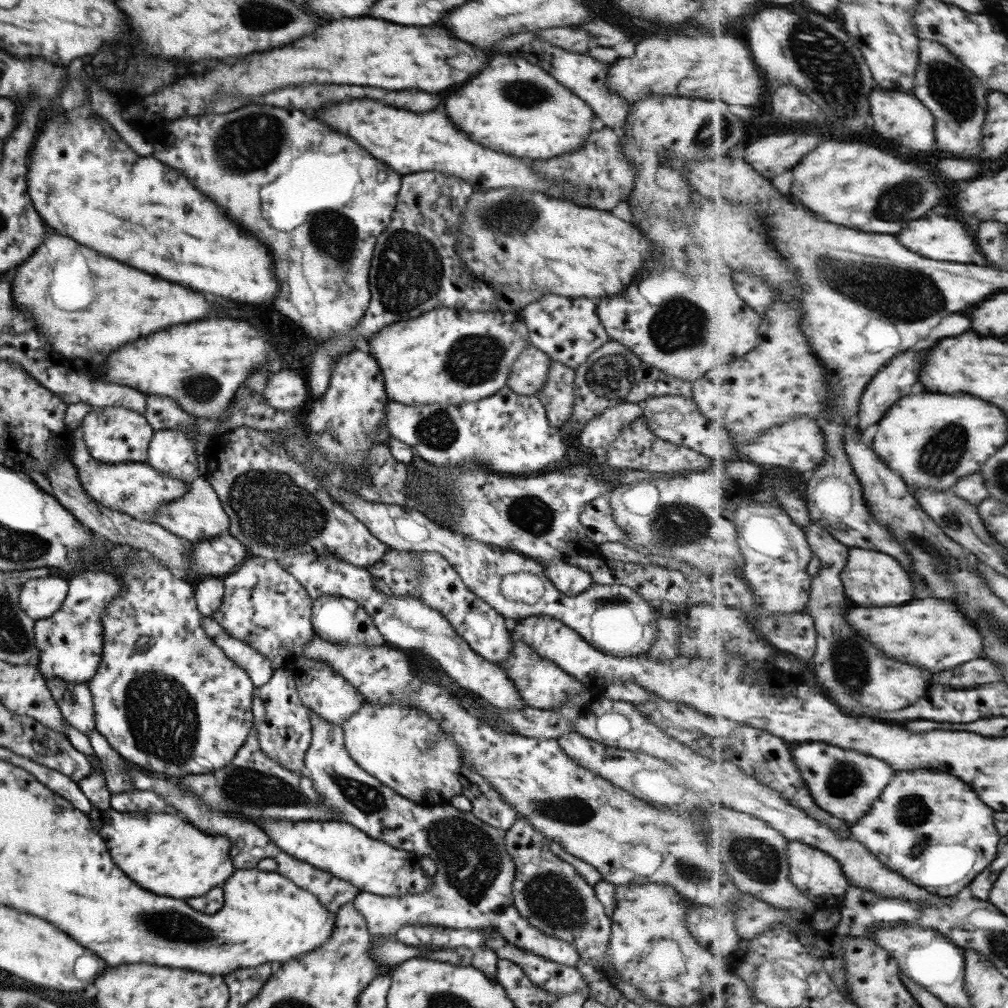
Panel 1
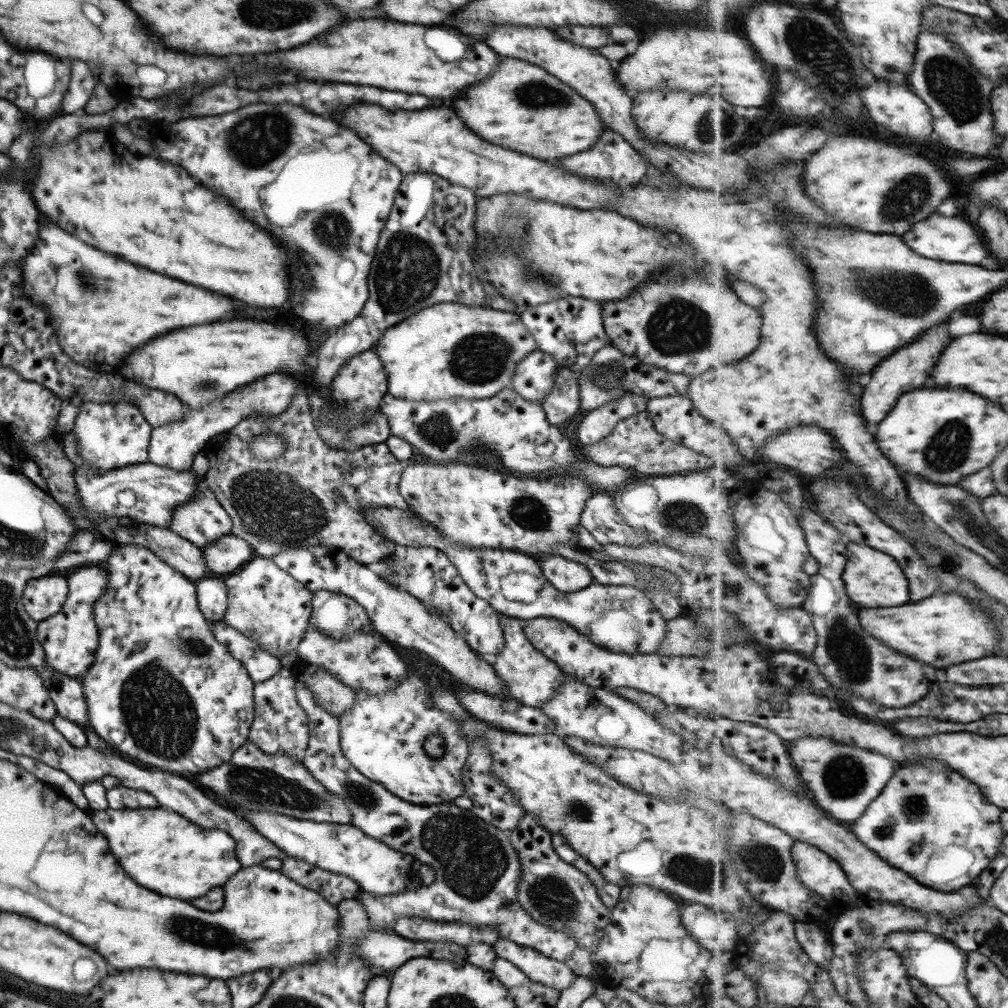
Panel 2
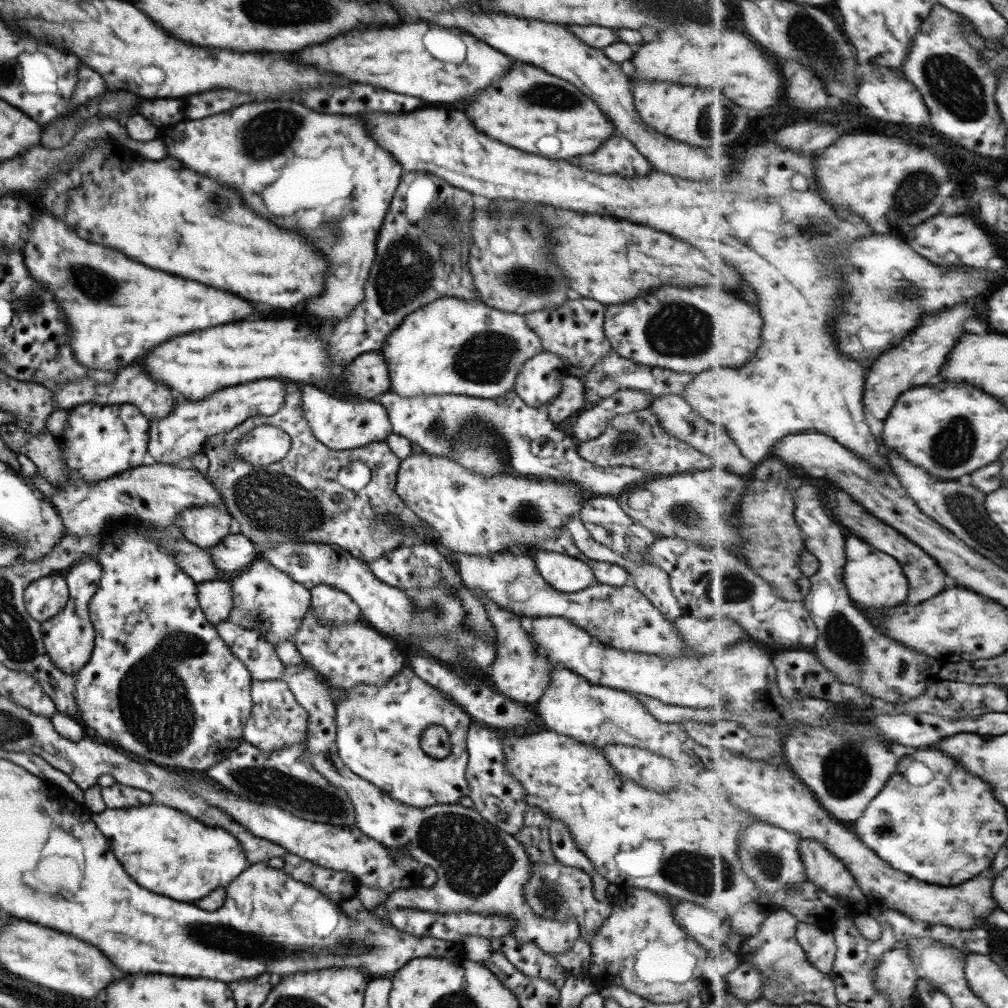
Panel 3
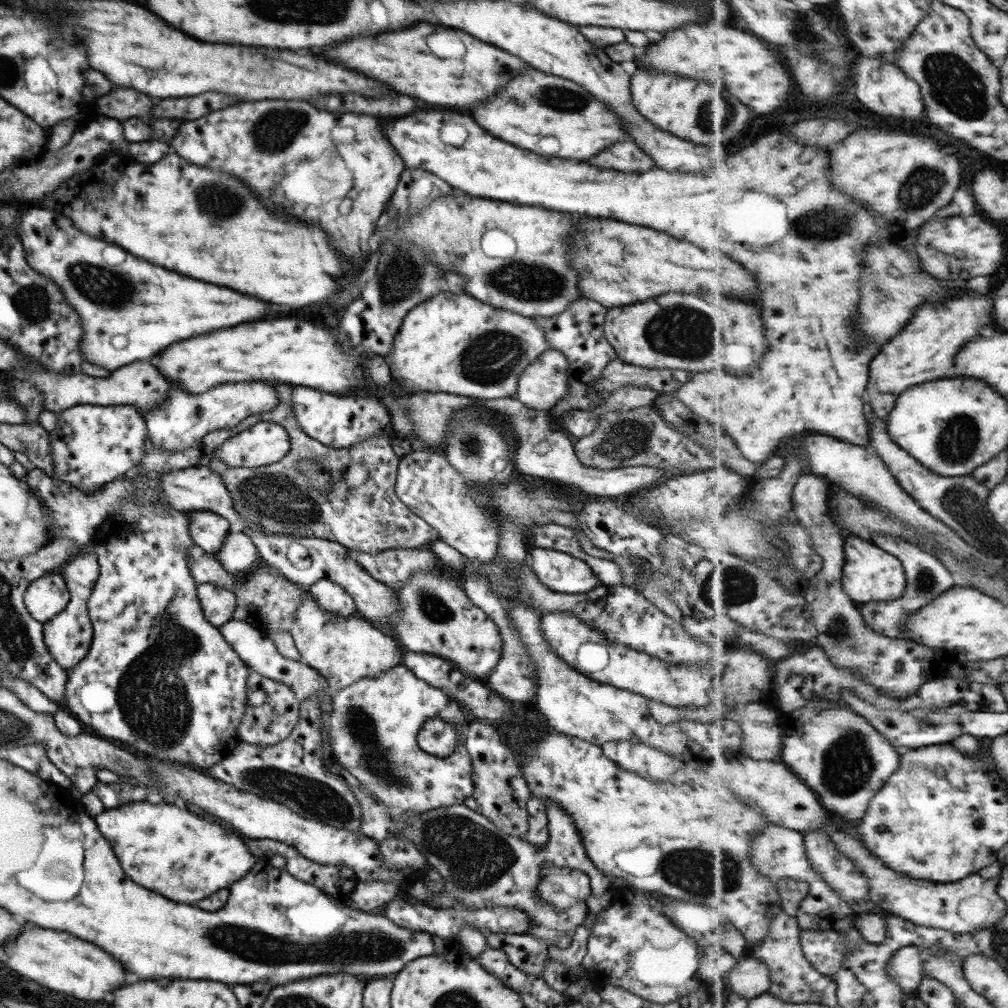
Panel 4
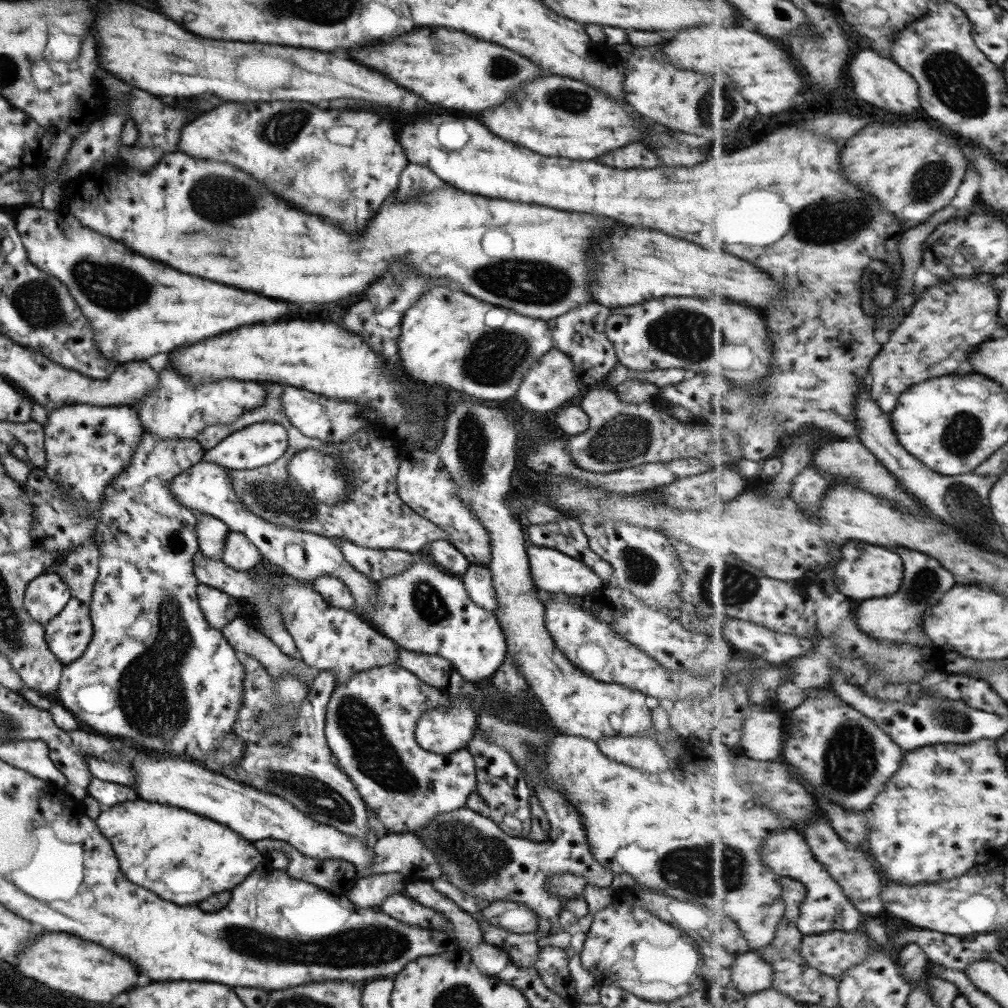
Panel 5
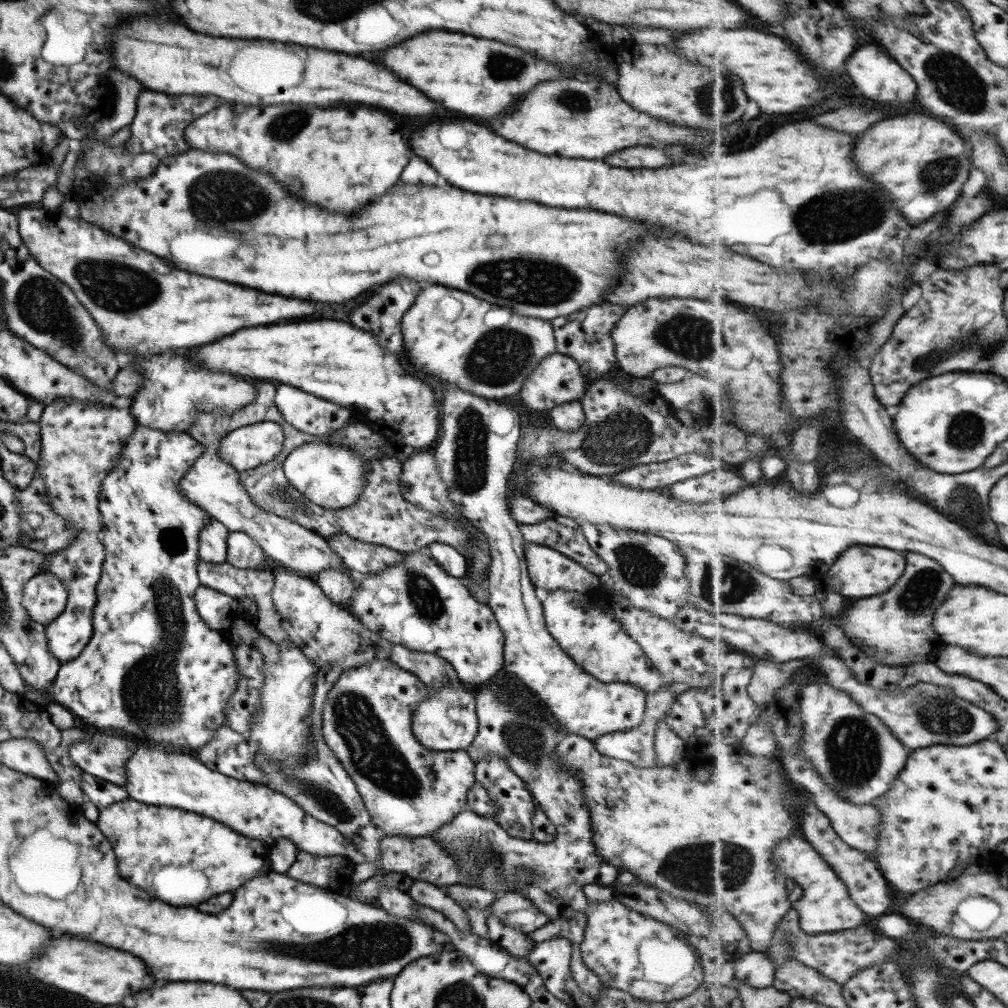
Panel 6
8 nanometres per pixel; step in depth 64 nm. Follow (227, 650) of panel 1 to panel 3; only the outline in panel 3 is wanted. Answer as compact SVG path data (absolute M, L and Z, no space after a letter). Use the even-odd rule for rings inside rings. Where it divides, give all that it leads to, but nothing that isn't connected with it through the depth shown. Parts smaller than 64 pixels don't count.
M229 621L217 623L215 626L217 636L225 643L225 646L237 657L249 671L250 678L255 680L281 679L284 680L289 690L294 695L294 699L302 706L307 713L308 743L306 744L306 755L309 764L325 779L331 782L333 787L339 787L339 790L345 792L347 798L351 800L354 812L354 826L357 827L369 839L375 840L378 844L388 848L400 848L406 854L410 854L413 860L416 860L420 866L429 865L436 872L436 881L430 887L414 887L409 892L398 893L390 892L385 896L383 903L373 907L371 914L375 918L388 922L389 915L393 911L403 910L403 908L415 908L415 910L435 913L435 915L447 915L447 913L473 913L477 915L501 915L501 917L514 918L516 925L510 932L510 935L521 942L532 942L537 948L540 948L547 954L559 954L565 952L573 946L575 936L571 938L565 935L565 924L559 923L552 918L537 917L531 908L527 906L522 895L522 885L527 882L531 876L529 872L529 862L527 853L521 845L515 841L513 835L504 830L489 824L480 814L471 808L464 808L457 804L441 804L427 808L411 808L397 804L395 800L383 794L377 786L371 786L369 782L361 780L359 776L347 768L337 756L335 746L335 719L334 703L328 692L329 687L324 684L319 673L309 666L300 663L297 665L283 664L277 658L274 647L266 640L263 640L256 632L245 630Z

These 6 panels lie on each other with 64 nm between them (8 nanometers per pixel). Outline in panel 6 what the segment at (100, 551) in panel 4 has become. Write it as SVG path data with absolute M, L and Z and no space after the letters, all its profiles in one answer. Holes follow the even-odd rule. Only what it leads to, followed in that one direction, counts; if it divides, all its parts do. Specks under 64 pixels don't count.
M136 423L133 433L126 440L118 461L114 464L111 472L101 481L98 496L98 511L102 531L102 545L104 559L101 563L101 576L96 584L96 599L92 608L92 633L83 647L83 650L66 663L60 663L56 678L53 679L49 688L33 689L26 687L21 696L45 707L48 704L60 704L66 708L82 725L90 729L110 732L112 734L131 734L137 742L149 740L155 744L169 744L175 750L190 751L195 753L204 744L207 744L214 736L218 726L226 724L224 711L226 702L234 691L237 684L238 672L234 663L232 646L221 631L214 631L201 620L197 614L194 603L195 589L200 585L197 576L198 564L198 534L204 527L210 516L196 504L189 502L180 492L180 478L188 471L188 468L201 456L202 446L199 445L187 433L161 433L155 429Z

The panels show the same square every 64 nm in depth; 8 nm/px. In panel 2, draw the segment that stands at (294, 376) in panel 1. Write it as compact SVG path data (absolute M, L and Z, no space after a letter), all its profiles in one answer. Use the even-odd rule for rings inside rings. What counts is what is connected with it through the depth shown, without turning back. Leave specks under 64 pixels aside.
M269 374L261 379L238 387L225 396L206 404L201 410L183 405L184 417L173 422L166 422L161 427L153 428L147 445L147 460L157 466L165 466L171 470L191 471L193 456L203 449L203 445L212 437L232 430L249 413L279 415L291 404L297 392L298 379L285 374Z

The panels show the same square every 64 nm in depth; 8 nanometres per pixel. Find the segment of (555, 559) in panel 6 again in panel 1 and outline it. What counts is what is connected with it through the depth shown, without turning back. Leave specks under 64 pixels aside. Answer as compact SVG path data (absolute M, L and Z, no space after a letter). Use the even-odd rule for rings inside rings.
M565 561L547 562L544 564L544 575L552 585L565 596L581 594L592 584L588 572L571 566Z

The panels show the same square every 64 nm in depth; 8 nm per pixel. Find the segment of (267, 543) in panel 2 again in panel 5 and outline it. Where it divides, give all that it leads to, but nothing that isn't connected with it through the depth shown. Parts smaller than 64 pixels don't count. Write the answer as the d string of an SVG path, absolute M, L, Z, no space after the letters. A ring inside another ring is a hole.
M264 383L266 398L269 398L264 404L244 412L231 424L210 424L195 437L195 440L201 445L202 450L206 451L213 448L221 442L223 438L229 436L229 434L239 431L254 422L275 422L283 426L283 429L286 432L287 448L285 449L285 452L277 458L275 463L247 470L230 469L228 472L228 477L232 481L232 489L235 496L238 496L240 503L249 512L271 524L283 524L289 528L299 528L303 532L311 532L330 540L346 540L355 546L362 546L363 548L399 549L414 553L415 551L425 551L426 546L431 541L439 539L448 541L448 534L443 532L443 529L439 528L437 524L429 522L426 518L421 516L420 513L413 512L412 509L398 497L398 494L396 493L396 472L398 469L399 455L392 449L391 442L388 440L388 434L367 428L359 433L353 433L353 435L343 443L327 443L317 440L317 438L305 437L301 432L297 431L297 428L293 428L294 426L285 416L284 410L281 409L279 397L281 396L284 387L284 385L279 383ZM308 448L318 450L323 454L332 454L332 456L340 458L340 462L346 466L346 470L354 471L357 468L360 469L360 476L356 474L347 477L349 486L352 488L349 488L349 493L344 499L341 499L339 502L332 505L323 504L322 502L319 502L319 499L316 499L314 496L303 491L296 483L296 480L293 480L293 478L288 475L288 462L290 461L290 458L293 458L296 452L301 452Z

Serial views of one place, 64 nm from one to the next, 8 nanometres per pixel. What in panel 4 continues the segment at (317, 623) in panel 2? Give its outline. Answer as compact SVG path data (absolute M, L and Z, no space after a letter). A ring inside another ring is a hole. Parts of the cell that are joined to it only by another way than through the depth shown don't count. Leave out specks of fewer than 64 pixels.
M328 579L315 581L306 590L317 606L329 614L338 614L338 616L356 614L353 599L343 588Z

